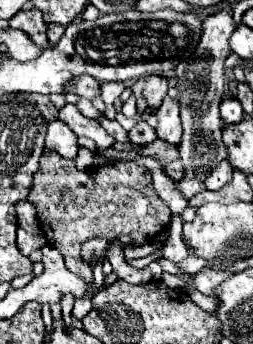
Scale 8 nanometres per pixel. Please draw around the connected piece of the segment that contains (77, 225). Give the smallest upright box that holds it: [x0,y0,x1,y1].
[28,148,170,282]

